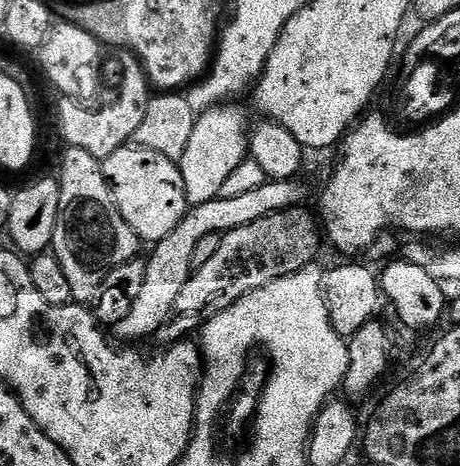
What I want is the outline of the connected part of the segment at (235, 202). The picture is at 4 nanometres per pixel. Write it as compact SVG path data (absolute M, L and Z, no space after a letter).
M298 179L285 181L269 180L255 188L248 187L235 197L220 196L205 204L190 207L187 214L177 226L159 243L152 247L151 256L146 259L146 272L144 287L141 288L137 301L129 315L121 320L121 324L113 327L116 339L121 338L122 343L135 344L153 334L158 335L163 327L174 317L178 297L188 283L189 276L194 270L192 264L194 249L204 236L211 234L224 234L233 228L251 224L255 220L263 219L267 215L287 210L289 207L300 206L306 203L309 194L308 188L299 183Z

